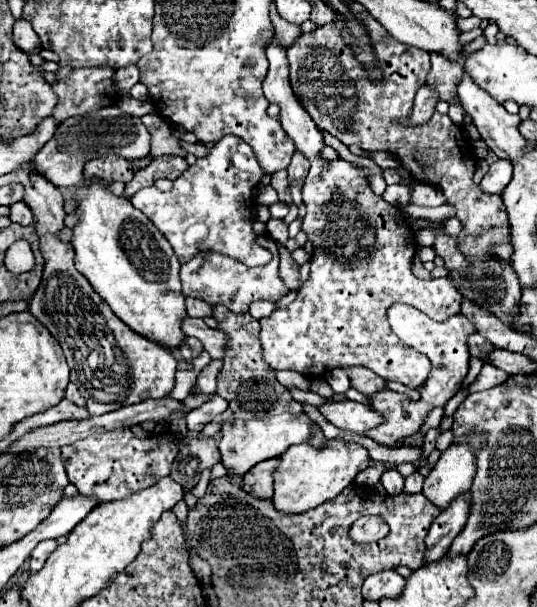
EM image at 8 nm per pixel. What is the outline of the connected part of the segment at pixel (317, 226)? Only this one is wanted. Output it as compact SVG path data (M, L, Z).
M272 40L272 44L268 44L266 48L266 56L270 60L270 68L262 84L264 96L268 98L268 102L280 108L280 124L284 132L294 142L296 150L310 160L310 172L302 186L302 200L306 206L302 232L306 232L308 240L314 246L314 252L310 260L310 268L312 268L310 278L298 290L296 300L288 304L286 308L278 308L268 318L260 320L262 358L274 370L296 370L308 378L318 378L320 374L324 376L326 372L332 372L334 368L364 366L376 372L378 376L382 376L384 380L394 380L410 388L420 388L426 382L432 370L432 364L424 354L416 352L414 348L398 340L398 336L388 326L386 310L394 302L414 304L414 308L418 308L420 312L442 322L448 316L460 312L462 296L448 276L434 278L434 280L418 280L412 274L412 258L416 254L416 240L406 220L402 218L400 208L384 202L380 196L376 196L370 190L366 182L366 170L356 168L350 162L340 160L340 158L324 160L320 156L322 148L326 146L324 136L318 130L318 126L310 120L308 112L304 112L302 104L296 100L290 88L288 60L286 60L284 48L280 48L276 40Z

